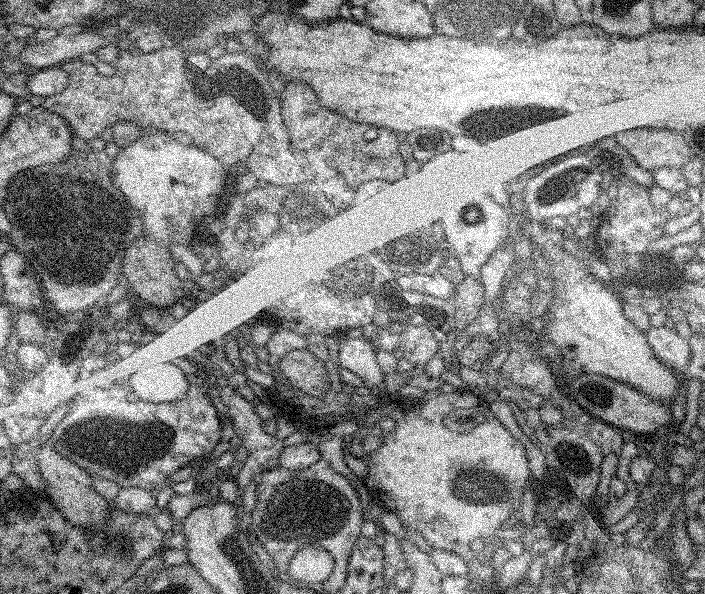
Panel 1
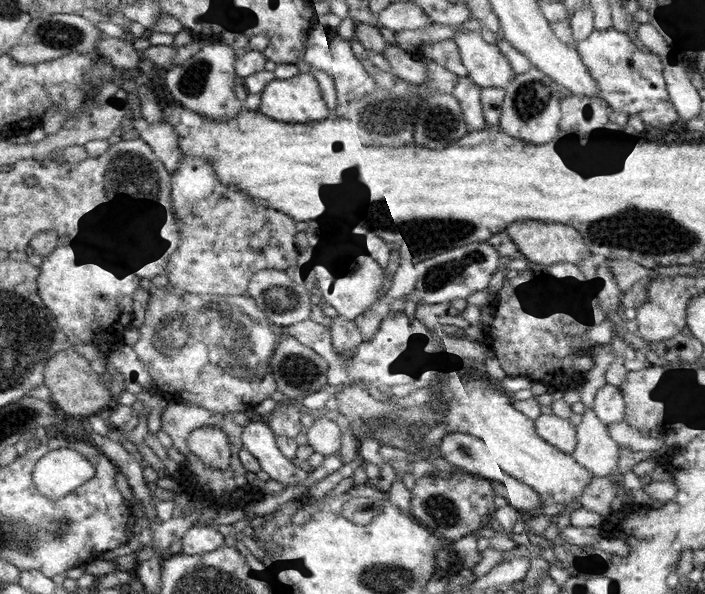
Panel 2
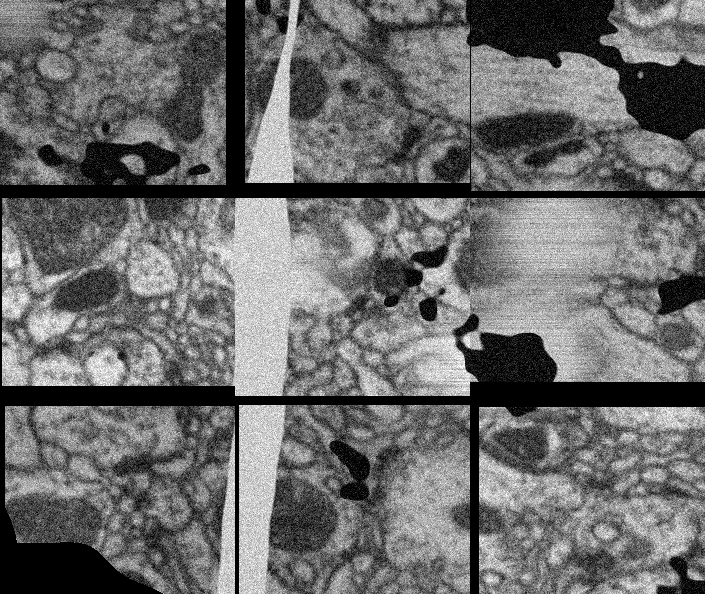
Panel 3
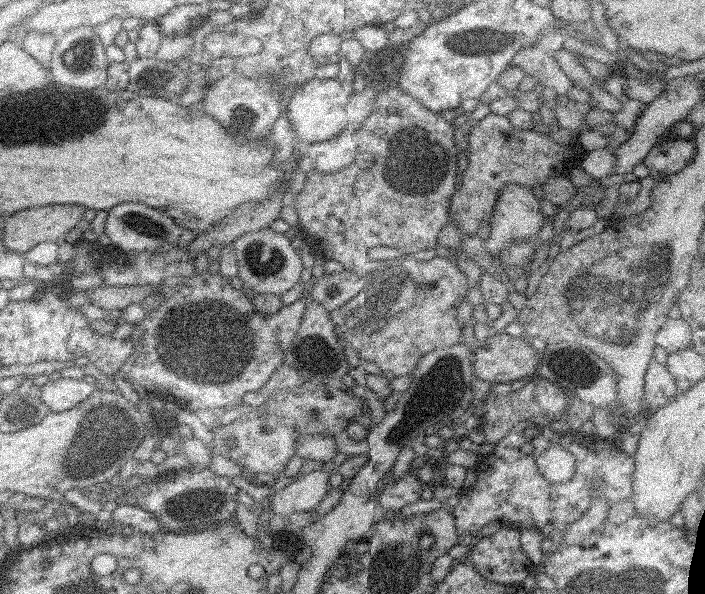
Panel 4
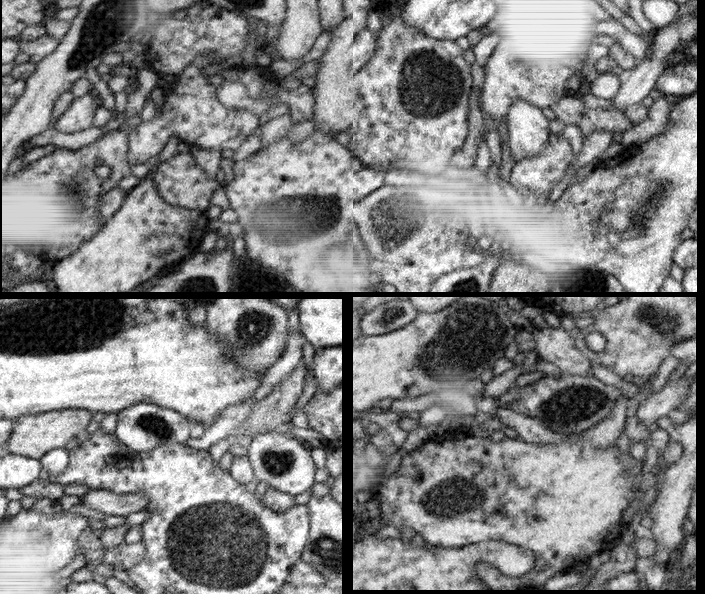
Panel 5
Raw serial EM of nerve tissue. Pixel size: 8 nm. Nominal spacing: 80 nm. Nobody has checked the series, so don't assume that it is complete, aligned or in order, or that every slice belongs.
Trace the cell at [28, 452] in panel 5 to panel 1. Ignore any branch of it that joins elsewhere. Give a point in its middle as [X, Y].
[654, 149]

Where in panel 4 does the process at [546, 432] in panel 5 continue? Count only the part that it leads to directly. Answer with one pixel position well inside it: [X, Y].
[144, 523]

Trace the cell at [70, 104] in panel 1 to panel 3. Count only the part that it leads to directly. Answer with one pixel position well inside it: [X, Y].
[321, 254]

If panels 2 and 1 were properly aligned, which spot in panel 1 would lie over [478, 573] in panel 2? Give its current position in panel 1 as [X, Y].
[611, 528]

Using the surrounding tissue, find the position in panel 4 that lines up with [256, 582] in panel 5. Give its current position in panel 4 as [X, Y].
[242, 380]

